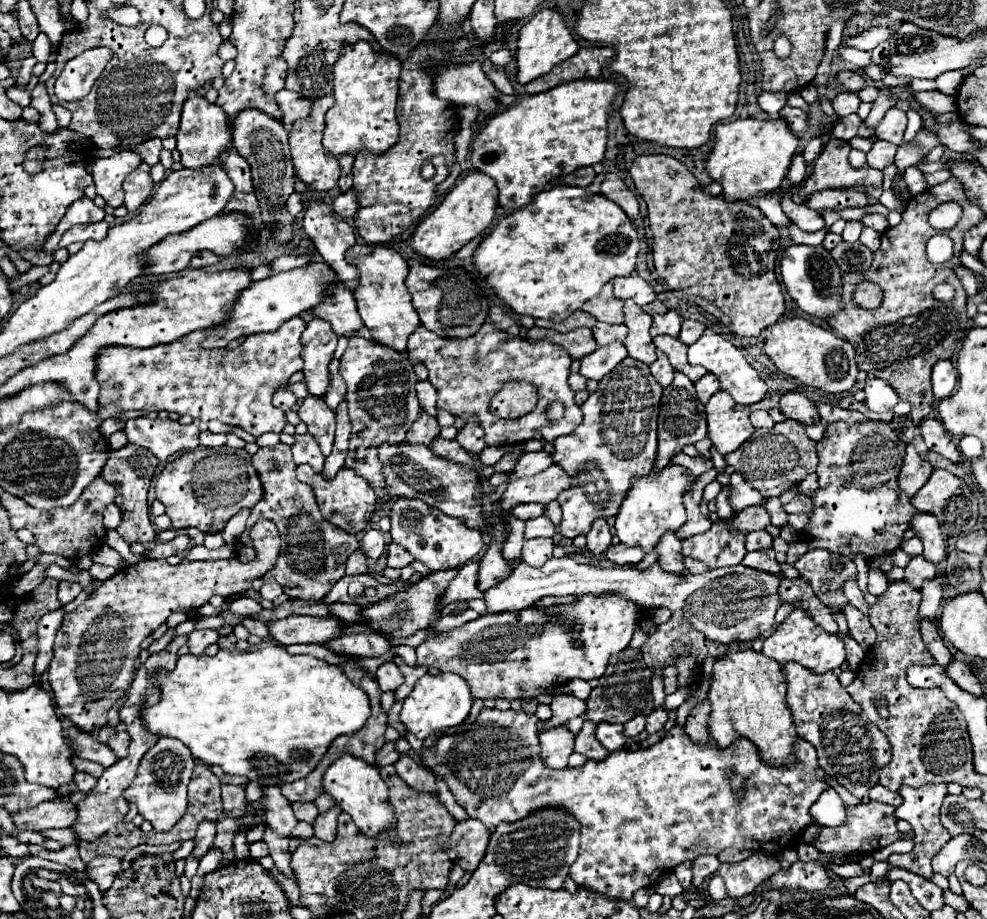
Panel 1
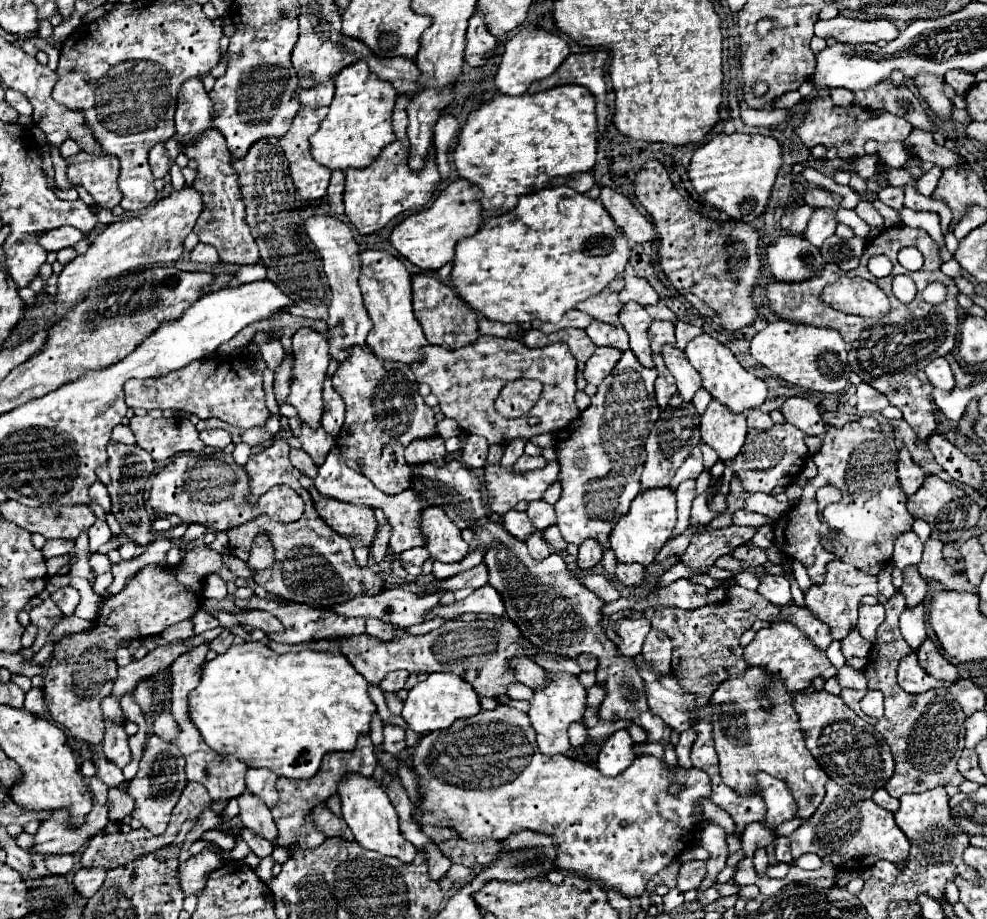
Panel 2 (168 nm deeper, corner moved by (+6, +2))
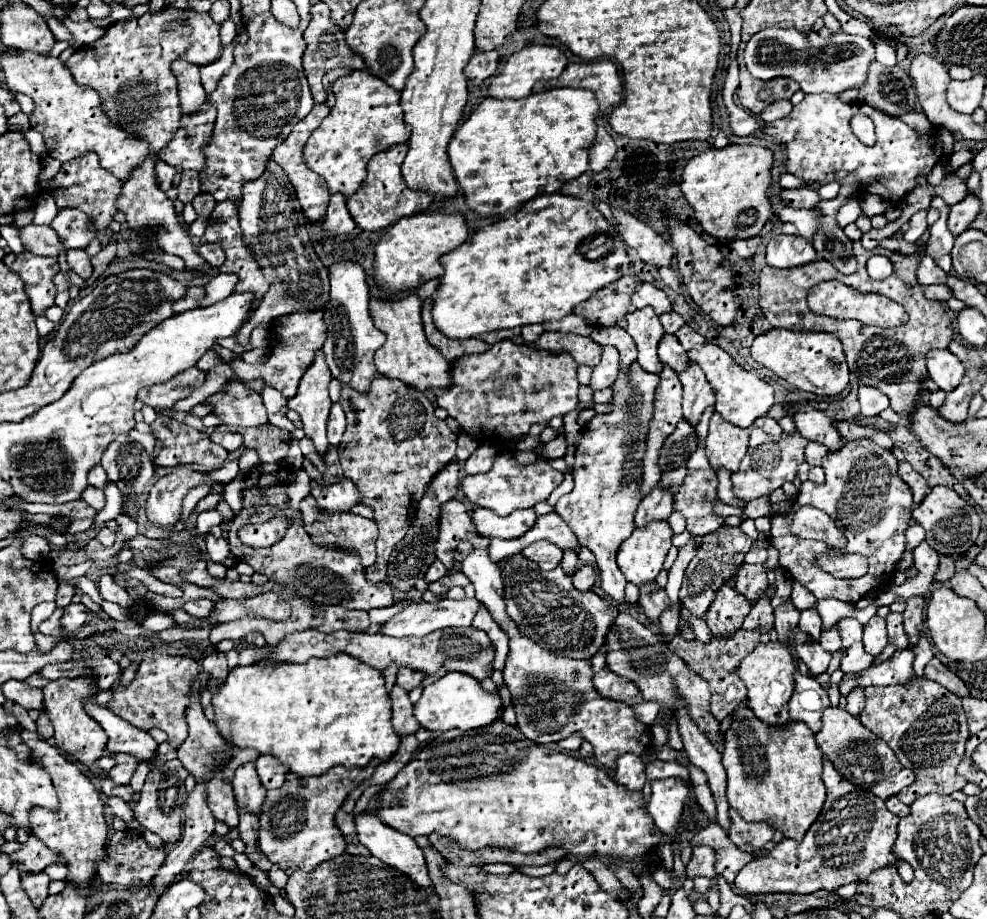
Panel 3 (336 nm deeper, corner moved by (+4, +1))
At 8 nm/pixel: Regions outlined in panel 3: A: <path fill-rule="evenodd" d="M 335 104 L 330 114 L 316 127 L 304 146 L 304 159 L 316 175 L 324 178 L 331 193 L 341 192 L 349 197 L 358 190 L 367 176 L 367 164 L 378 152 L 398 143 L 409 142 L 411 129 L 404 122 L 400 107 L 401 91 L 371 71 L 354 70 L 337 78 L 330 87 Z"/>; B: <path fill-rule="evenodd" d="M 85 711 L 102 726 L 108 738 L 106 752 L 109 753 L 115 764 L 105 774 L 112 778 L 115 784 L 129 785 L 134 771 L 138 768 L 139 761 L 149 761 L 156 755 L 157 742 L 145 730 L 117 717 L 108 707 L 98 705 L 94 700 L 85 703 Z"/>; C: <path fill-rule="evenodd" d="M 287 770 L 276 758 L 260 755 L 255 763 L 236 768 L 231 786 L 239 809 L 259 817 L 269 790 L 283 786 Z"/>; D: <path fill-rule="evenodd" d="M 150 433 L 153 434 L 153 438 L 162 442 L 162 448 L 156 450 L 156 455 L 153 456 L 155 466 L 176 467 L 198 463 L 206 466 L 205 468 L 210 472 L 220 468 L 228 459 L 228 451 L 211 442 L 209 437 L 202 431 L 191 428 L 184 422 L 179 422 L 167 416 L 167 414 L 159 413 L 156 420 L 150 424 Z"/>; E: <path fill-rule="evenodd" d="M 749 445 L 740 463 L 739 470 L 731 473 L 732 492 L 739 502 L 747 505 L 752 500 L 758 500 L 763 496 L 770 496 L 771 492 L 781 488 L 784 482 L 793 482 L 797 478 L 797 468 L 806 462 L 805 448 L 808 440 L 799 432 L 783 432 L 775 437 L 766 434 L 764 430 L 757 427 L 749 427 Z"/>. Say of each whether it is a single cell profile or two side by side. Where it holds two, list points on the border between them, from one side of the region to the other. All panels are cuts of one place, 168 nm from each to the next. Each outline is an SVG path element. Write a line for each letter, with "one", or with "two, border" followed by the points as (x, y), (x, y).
A: one
B: two, border (109, 753), (130, 753), (138, 761)
C: two, border (255, 763), (257, 777), (266, 791)
D: one
E: one

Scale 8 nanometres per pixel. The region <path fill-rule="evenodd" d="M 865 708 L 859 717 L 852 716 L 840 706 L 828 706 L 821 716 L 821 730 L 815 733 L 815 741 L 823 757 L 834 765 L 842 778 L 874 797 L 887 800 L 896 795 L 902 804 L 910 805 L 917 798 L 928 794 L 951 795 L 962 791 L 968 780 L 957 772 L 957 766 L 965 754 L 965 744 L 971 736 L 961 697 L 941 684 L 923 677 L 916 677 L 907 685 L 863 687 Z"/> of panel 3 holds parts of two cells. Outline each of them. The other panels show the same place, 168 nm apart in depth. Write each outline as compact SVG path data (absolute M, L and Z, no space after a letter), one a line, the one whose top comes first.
M916 677L907 685L899 686L867 686L863 687L865 695L865 708L859 714L860 723L879 736L893 752L904 768L912 770L916 778L913 784L903 788L896 798L902 804L910 805L917 798L928 794L951 795L952 792L962 791L968 780L957 772L957 766L965 754L965 744L971 736L968 729L967 718L962 706L961 697L953 694L941 684L923 677Z
M829 705L823 710L821 730L815 733L815 741L823 757L834 765L842 778L882 800L899 794L903 788L913 784L916 778L912 770L900 764L895 752L884 740L863 726L859 717L852 716L840 706Z

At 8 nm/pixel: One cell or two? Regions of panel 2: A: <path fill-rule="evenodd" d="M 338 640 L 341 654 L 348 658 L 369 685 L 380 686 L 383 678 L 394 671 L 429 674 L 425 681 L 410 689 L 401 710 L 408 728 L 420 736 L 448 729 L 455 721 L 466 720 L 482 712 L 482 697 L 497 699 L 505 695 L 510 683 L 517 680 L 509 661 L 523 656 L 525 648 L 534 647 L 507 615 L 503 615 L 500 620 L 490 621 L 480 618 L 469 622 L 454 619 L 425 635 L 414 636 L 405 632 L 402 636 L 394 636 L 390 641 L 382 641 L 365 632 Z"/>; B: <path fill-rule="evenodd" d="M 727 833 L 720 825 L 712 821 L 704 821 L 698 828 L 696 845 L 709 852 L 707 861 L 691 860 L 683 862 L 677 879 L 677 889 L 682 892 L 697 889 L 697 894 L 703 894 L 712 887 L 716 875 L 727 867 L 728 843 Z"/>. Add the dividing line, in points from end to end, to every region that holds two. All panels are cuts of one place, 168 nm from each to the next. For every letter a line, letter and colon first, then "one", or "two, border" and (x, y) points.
A: two, border (429, 674), (435, 671), (458, 674), (474, 689), (480, 698)
B: two, border (707, 861), (706, 873), (698, 885), (698, 889)

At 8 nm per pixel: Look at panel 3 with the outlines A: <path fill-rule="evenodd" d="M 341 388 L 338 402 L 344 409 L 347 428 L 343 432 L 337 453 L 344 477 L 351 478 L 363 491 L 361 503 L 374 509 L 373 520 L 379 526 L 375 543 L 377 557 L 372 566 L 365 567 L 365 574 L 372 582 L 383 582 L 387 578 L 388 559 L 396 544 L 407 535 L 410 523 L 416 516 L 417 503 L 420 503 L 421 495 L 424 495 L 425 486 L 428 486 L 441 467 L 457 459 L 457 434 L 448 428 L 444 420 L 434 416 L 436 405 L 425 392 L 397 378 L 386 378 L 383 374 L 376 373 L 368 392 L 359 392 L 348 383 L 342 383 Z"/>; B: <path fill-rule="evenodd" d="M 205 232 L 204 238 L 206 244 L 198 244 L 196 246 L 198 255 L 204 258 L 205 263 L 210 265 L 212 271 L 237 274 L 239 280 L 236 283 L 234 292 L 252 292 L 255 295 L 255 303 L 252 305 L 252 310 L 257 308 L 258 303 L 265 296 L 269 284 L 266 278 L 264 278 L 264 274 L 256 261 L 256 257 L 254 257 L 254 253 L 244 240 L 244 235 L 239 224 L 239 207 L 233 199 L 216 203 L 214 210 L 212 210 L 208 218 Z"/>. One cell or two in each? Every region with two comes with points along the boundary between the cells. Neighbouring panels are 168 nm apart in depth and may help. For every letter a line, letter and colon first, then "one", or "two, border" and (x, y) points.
A: one
B: two, border (206, 242), (215, 242), (224, 252), (224, 258), (218, 270)

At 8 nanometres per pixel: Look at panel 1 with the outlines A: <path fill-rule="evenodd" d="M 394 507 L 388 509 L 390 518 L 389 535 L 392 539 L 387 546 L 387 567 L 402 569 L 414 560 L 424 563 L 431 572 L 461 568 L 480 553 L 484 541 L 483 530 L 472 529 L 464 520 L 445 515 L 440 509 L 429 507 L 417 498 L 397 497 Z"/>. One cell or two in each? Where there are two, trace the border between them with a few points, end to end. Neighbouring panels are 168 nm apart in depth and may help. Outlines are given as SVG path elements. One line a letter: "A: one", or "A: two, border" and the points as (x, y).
A: two, border (391, 543), (395, 542), (414, 559)

